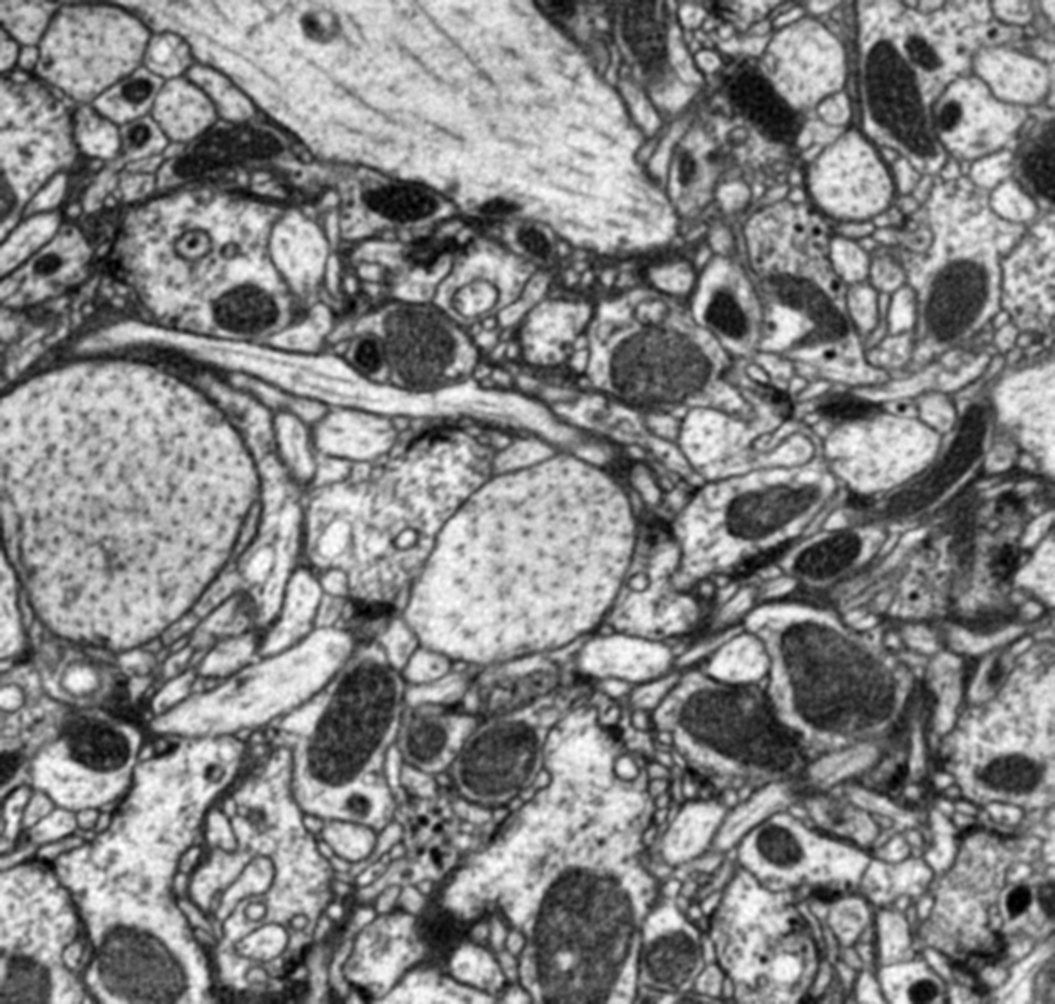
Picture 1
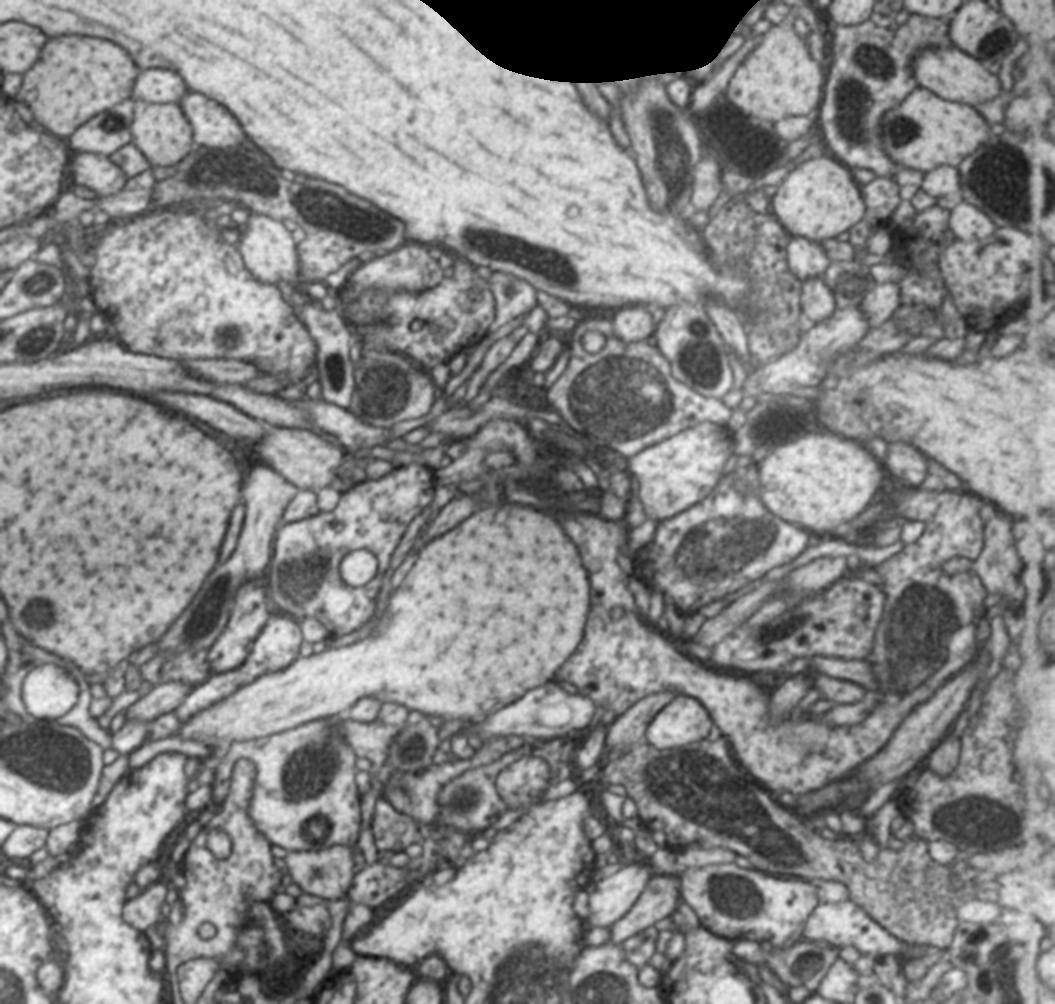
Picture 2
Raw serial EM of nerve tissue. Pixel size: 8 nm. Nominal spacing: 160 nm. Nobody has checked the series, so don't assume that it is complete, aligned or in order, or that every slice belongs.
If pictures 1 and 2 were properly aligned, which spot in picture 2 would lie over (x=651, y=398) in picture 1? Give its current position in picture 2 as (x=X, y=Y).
(x=607, y=430)

